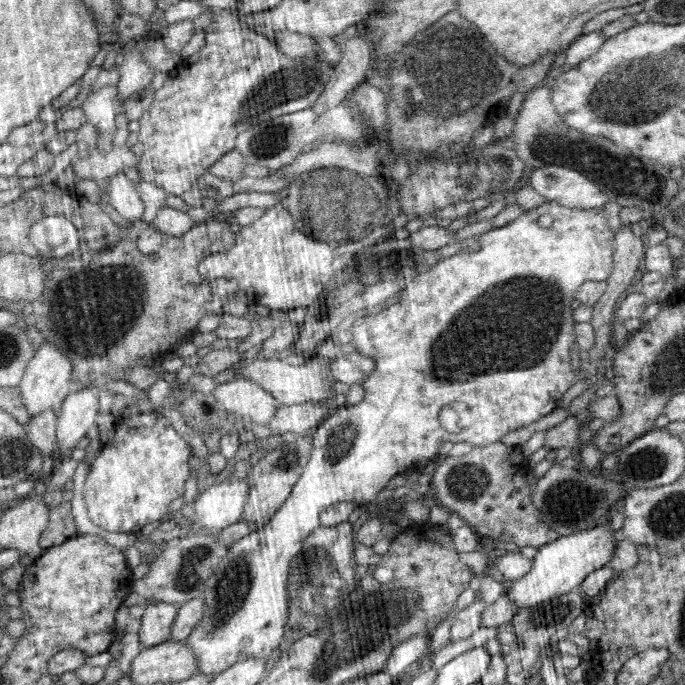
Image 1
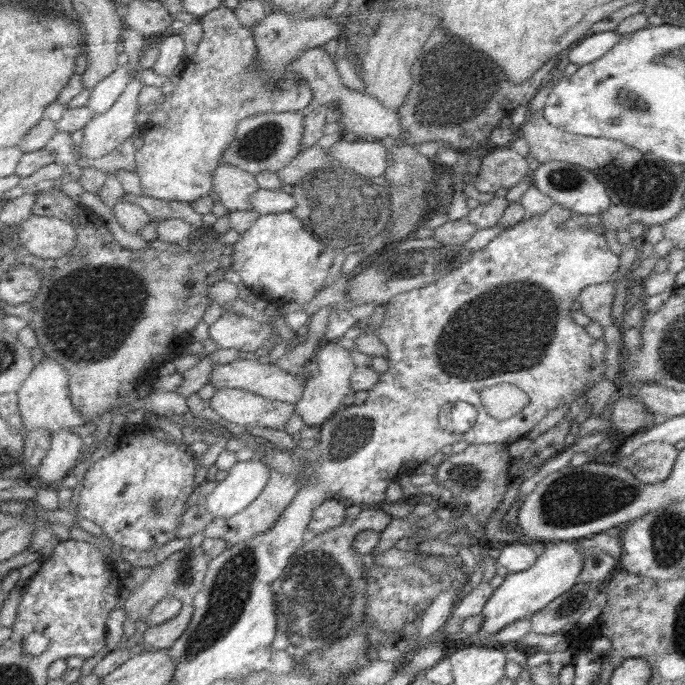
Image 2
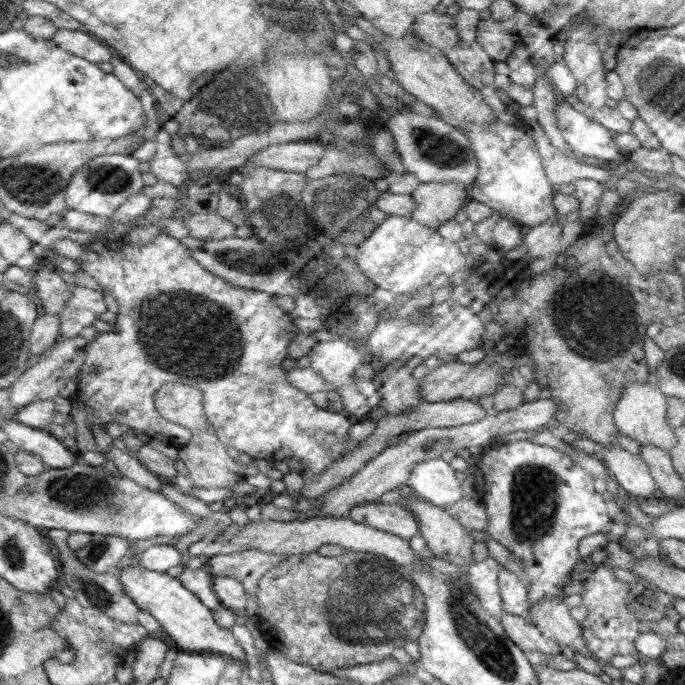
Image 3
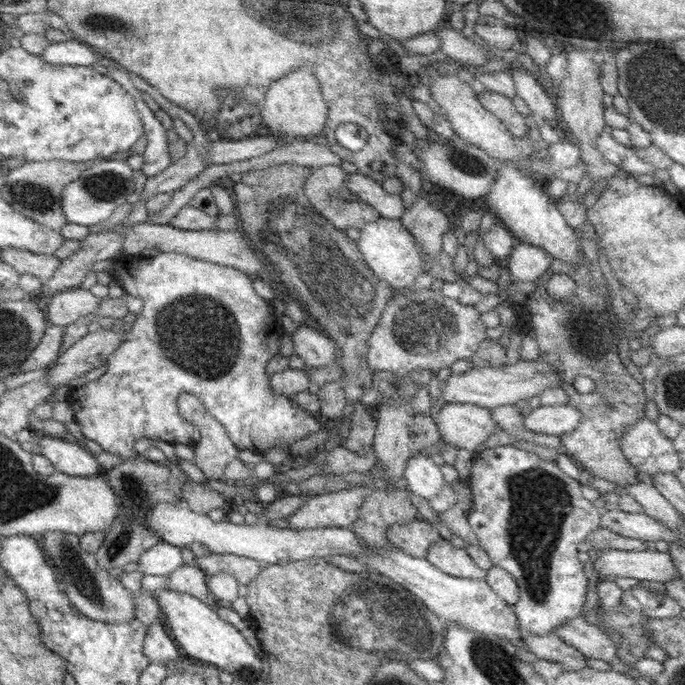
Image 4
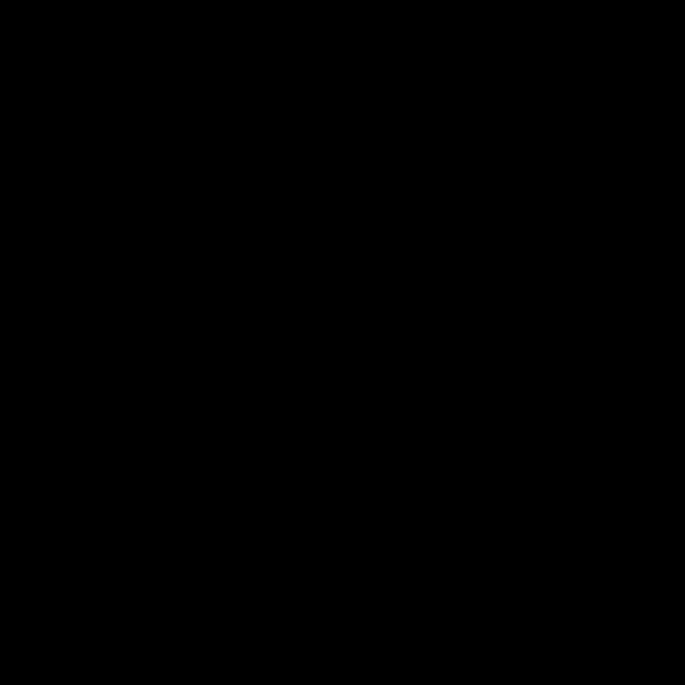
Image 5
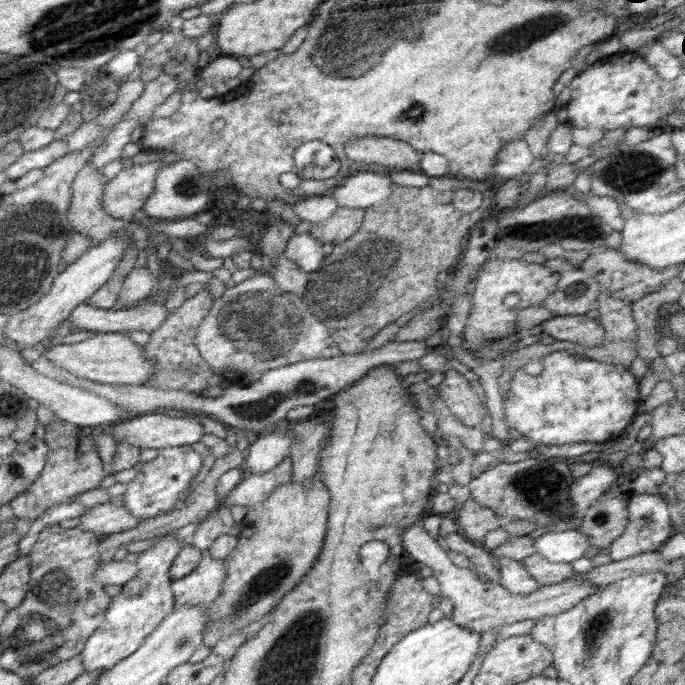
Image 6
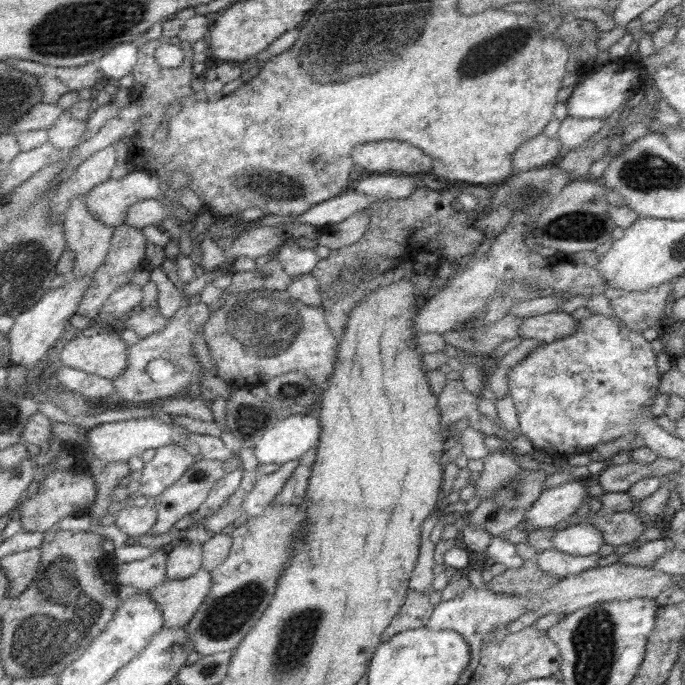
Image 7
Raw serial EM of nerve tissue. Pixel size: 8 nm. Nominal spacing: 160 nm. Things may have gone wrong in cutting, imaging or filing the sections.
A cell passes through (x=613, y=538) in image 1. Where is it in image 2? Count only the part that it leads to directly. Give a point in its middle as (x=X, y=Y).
(x=557, y=569)

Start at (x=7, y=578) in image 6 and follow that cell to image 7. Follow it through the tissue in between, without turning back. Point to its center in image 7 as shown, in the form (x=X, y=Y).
(x=21, y=567)

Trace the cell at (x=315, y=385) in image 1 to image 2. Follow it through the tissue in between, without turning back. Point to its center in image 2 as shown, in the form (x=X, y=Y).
(x=267, y=381)

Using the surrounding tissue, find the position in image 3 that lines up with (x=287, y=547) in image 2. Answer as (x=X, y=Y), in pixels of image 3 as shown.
(x=397, y=547)

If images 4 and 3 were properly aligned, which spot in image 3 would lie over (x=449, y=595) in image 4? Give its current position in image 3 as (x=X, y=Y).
(x=450, y=584)

